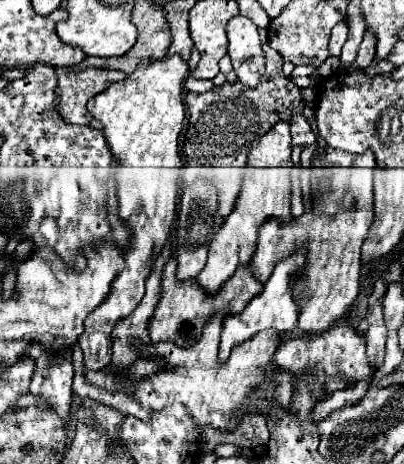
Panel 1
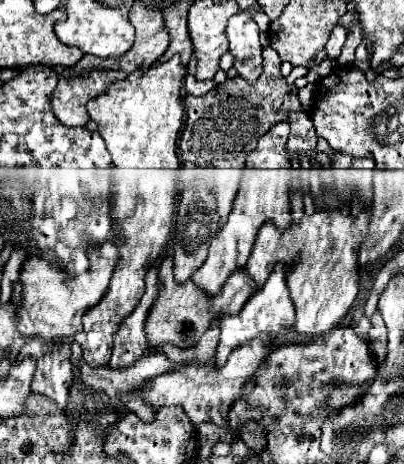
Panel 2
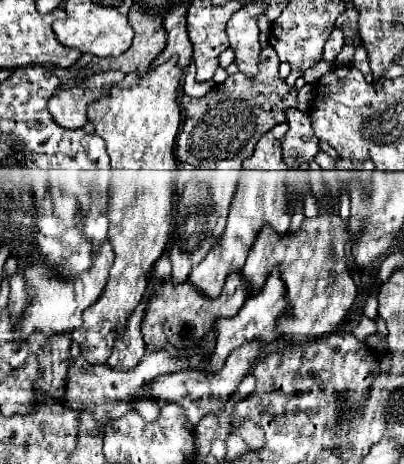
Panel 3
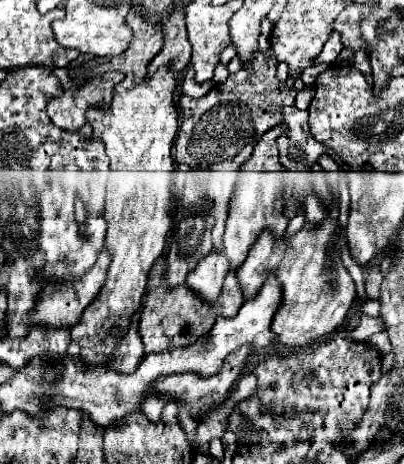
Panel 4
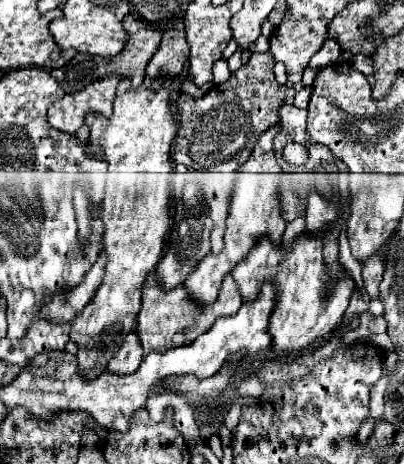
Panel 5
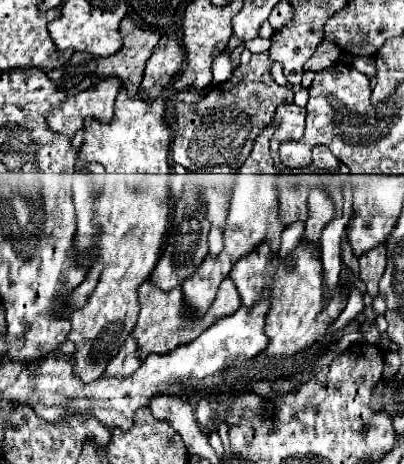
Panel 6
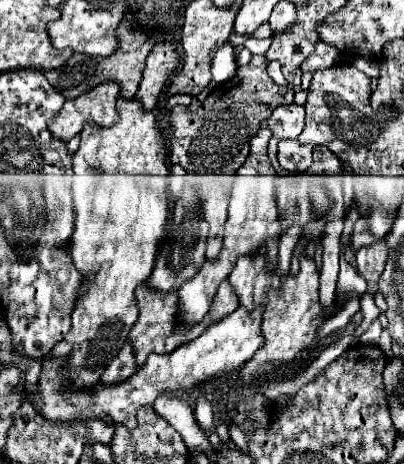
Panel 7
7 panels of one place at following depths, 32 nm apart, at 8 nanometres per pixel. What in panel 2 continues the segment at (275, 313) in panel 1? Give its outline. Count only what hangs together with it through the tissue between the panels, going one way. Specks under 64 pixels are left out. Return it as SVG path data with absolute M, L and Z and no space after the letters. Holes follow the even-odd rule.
M280 262L276 264L276 268L272 270L272 276L268 278L268 282L264 284L262 290L258 290L242 308L240 314L236 316L222 316L220 318L220 344L218 344L218 352L216 352L216 364L222 366L228 360L228 354L232 352L232 348L244 344L246 340L256 338L260 332L268 332L270 338L278 344L286 344L290 338L296 338L296 334L292 332L292 326L296 322L296 312L294 312L294 304L290 300L290 292L288 292L288 284L286 284L286 264Z

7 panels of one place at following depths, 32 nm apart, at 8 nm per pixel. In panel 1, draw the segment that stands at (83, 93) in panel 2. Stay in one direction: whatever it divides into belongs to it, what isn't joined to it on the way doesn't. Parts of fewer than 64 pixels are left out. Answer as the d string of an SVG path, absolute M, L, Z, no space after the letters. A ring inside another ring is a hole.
M56 68L56 76L56 94L60 96L58 112L64 116L64 120L68 120L68 124L90 124L92 116L86 110L86 102L104 92L110 84L126 78L124 72L108 68L88 68L84 72Z

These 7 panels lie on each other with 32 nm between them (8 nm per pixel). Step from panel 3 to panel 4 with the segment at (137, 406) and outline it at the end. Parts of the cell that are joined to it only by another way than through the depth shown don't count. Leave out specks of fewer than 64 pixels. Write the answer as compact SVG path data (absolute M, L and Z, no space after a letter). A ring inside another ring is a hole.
M148 394L142 402L140 402L140 412L150 420L150 422L158 422L160 420L160 414L162 414L162 408L172 402L172 400L160 400L160 396L152 396Z

